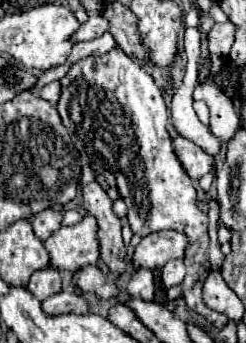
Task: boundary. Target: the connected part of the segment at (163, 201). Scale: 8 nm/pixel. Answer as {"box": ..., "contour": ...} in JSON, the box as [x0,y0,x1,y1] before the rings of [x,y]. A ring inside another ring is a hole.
{"box":[57,49,229,327],"contour":[[[113,49],[103,57],[91,55],[77,61],[61,83],[63,95],[57,103],[57,111],[63,125],[87,163],[99,165],[115,175],[133,233],[147,237],[153,231],[177,229],[189,237],[191,245],[185,255],[187,275],[181,285],[167,289],[167,297],[183,297],[189,309],[203,315],[215,327],[223,327],[229,319],[209,309],[203,301],[203,283],[211,273],[207,215],[195,205],[195,187],[171,145],[167,129],[169,111],[161,89],[155,85],[153,77],[121,49]],[[79,75],[83,79],[75,81]]]}

